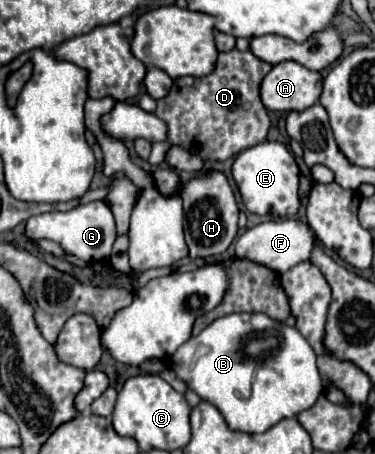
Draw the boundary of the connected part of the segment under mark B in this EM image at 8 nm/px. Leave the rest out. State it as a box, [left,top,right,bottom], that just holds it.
[170,313,324,433]

